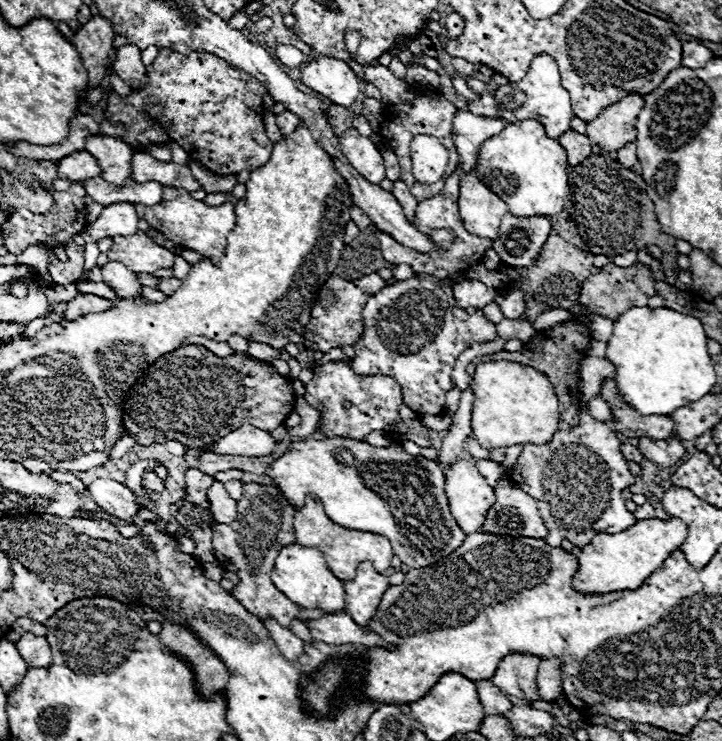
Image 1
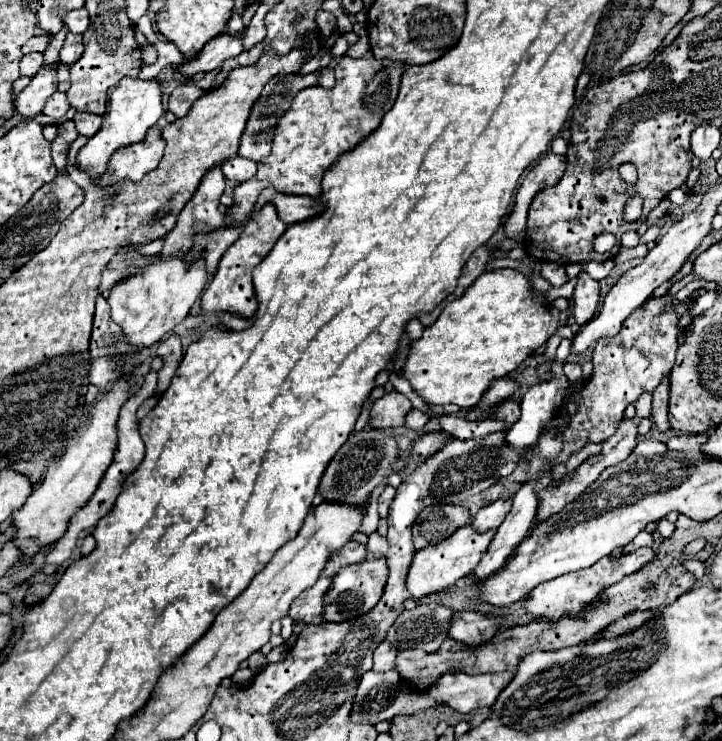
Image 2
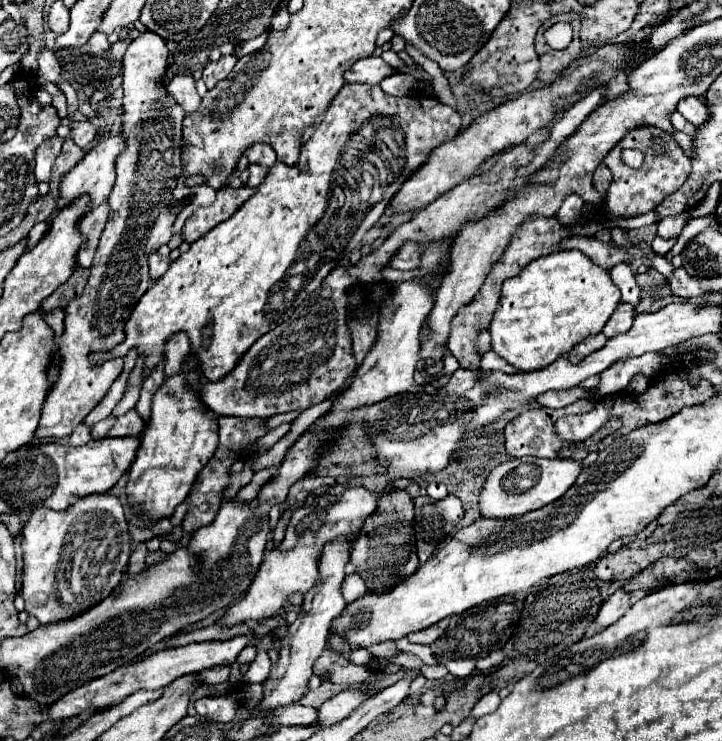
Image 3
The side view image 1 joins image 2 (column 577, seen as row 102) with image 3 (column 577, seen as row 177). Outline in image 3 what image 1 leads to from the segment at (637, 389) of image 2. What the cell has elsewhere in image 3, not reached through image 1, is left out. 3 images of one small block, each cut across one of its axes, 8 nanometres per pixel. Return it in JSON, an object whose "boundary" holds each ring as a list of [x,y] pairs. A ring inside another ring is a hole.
{"boundary":[[[578,400],[578,402],[574,402],[566,408],[560,408],[560,410],[552,410],[552,408],[528,408],[528,410],[524,410],[520,416],[516,416],[512,422],[508,422],[504,428],[506,452],[510,456],[516,456],[516,458],[536,456],[536,458],[560,458],[562,460],[564,456],[560,456],[560,450],[564,450],[566,444],[562,444],[562,440],[554,434],[554,422],[560,416],[574,414],[574,412],[590,412],[592,408],[594,408],[592,400]]]}

